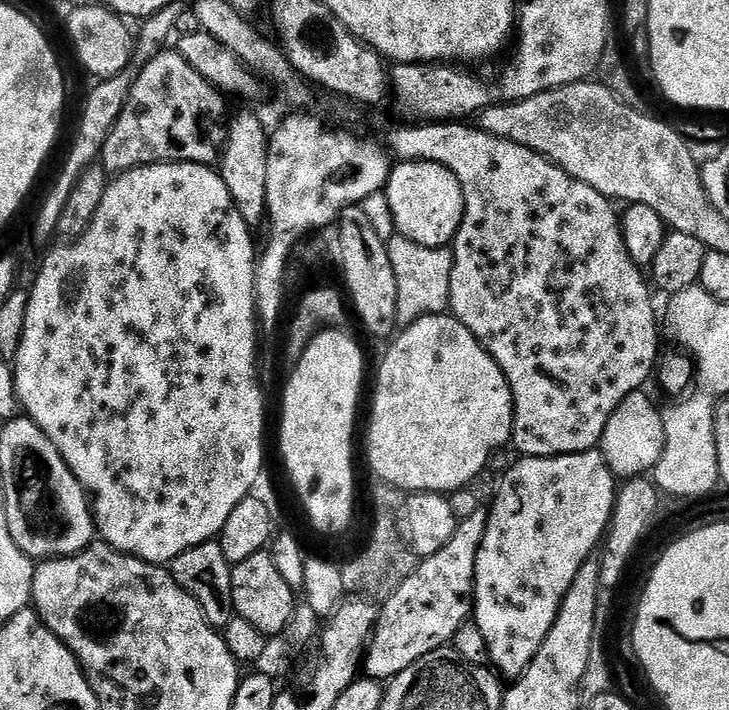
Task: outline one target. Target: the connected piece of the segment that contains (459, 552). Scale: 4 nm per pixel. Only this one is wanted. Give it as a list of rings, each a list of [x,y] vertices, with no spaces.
[[[487,511],[472,512],[468,517],[461,519],[454,530],[454,538],[438,550],[438,554],[423,557],[416,565],[416,569],[401,582],[383,601],[376,617],[376,628],[372,631],[372,639],[362,661],[362,672],[369,680],[387,682],[394,679],[406,666],[414,666],[418,658],[430,654],[434,650],[451,645],[456,631],[463,624],[469,623],[472,614],[472,579],[476,573],[476,555],[478,546],[486,534]]]

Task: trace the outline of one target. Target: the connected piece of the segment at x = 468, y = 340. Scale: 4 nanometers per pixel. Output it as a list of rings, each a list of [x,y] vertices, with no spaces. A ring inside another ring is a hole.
[[[451,314],[423,316],[407,325],[403,331],[391,341],[391,343],[393,342],[392,349],[385,354],[384,361],[380,364],[380,373],[376,376],[376,393],[372,396],[372,421],[368,424],[368,464],[372,467],[373,474],[377,476],[375,478],[377,481],[388,484],[390,487],[399,488],[405,494],[414,492],[453,494],[452,492],[458,491],[459,488],[466,487],[487,466],[488,459],[503,444],[507,445],[511,441],[514,402],[510,394],[510,386],[506,382],[506,374],[502,374],[498,362],[494,362],[494,358],[481,346],[476,335],[455,316]]]

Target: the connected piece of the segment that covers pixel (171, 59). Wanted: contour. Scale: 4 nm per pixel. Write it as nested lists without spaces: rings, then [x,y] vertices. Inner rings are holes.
[[[163,50],[135,73],[122,114],[108,131],[108,137],[100,151],[99,167],[109,174],[119,174],[145,164],[183,162],[215,165],[226,139],[223,99],[225,100],[225,97],[218,89],[206,82],[206,78],[202,78],[202,74],[198,74],[198,70],[190,66],[190,62],[183,60],[179,52]]]

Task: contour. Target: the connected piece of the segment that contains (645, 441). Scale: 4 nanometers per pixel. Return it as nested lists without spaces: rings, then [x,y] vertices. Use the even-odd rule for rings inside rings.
[[[644,390],[632,392],[623,399],[610,416],[598,445],[613,475],[622,480],[638,478],[653,471],[663,452],[665,432],[662,412],[646,393]]]

